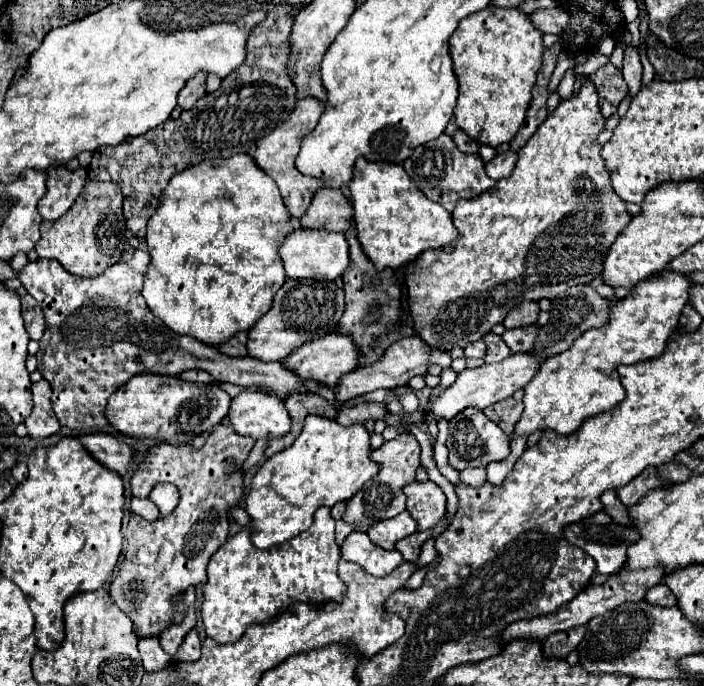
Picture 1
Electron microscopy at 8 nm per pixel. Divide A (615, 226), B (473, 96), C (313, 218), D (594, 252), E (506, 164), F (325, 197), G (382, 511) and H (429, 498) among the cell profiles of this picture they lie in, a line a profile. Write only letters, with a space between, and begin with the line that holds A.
A D
B
C F
E
G
H

